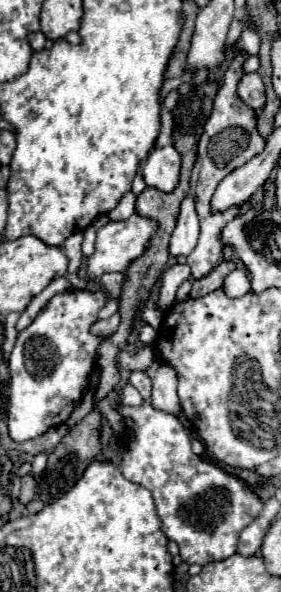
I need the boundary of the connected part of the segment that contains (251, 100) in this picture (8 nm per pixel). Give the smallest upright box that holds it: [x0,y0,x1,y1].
[237,73,265,111]

